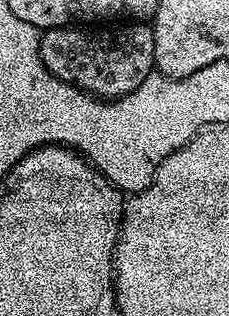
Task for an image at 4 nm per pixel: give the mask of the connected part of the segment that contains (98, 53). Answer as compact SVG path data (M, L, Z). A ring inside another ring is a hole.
M126 22L121 26L102 26L99 32L89 32L86 26L45 29L40 42L44 66L56 78L91 96L116 100L136 90L155 71L154 30L146 22Z

